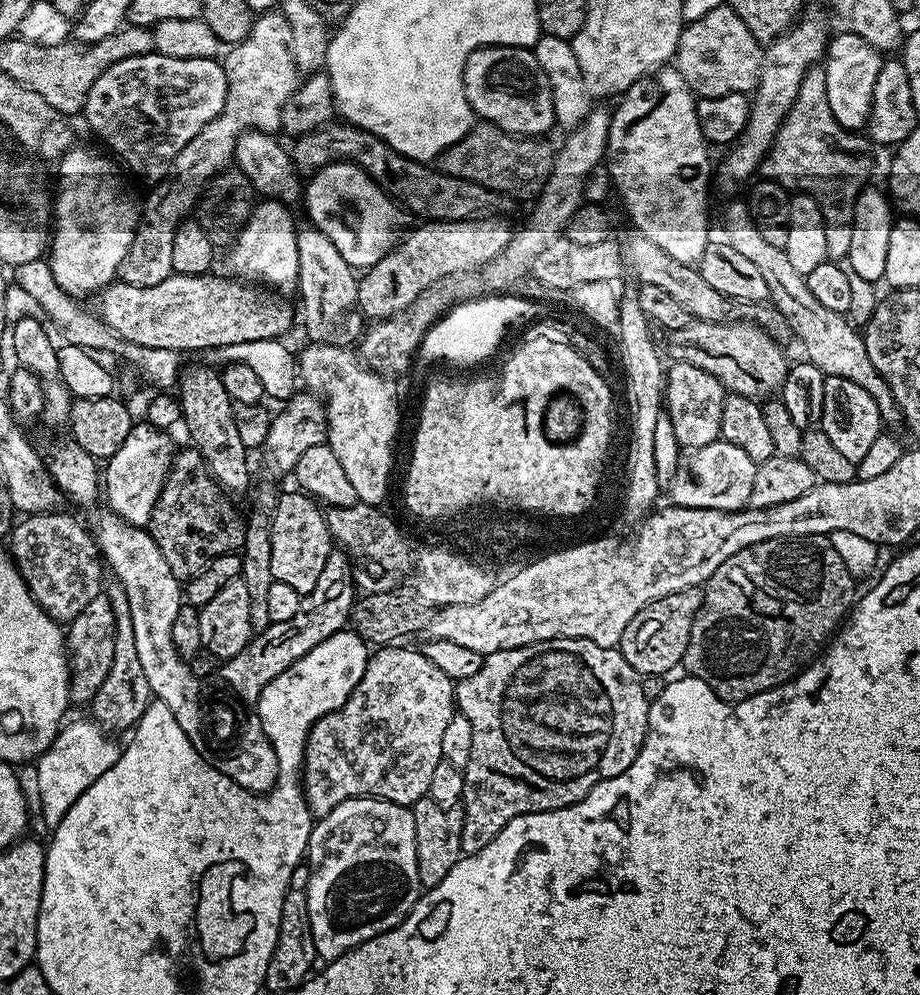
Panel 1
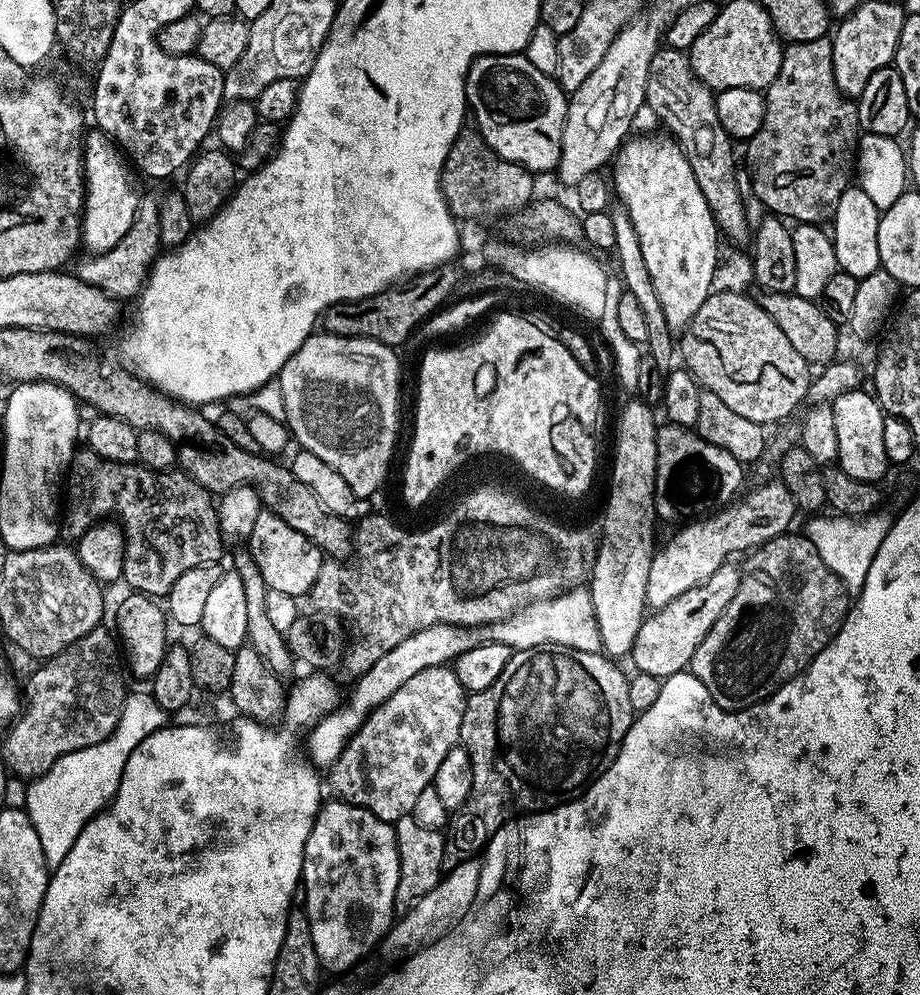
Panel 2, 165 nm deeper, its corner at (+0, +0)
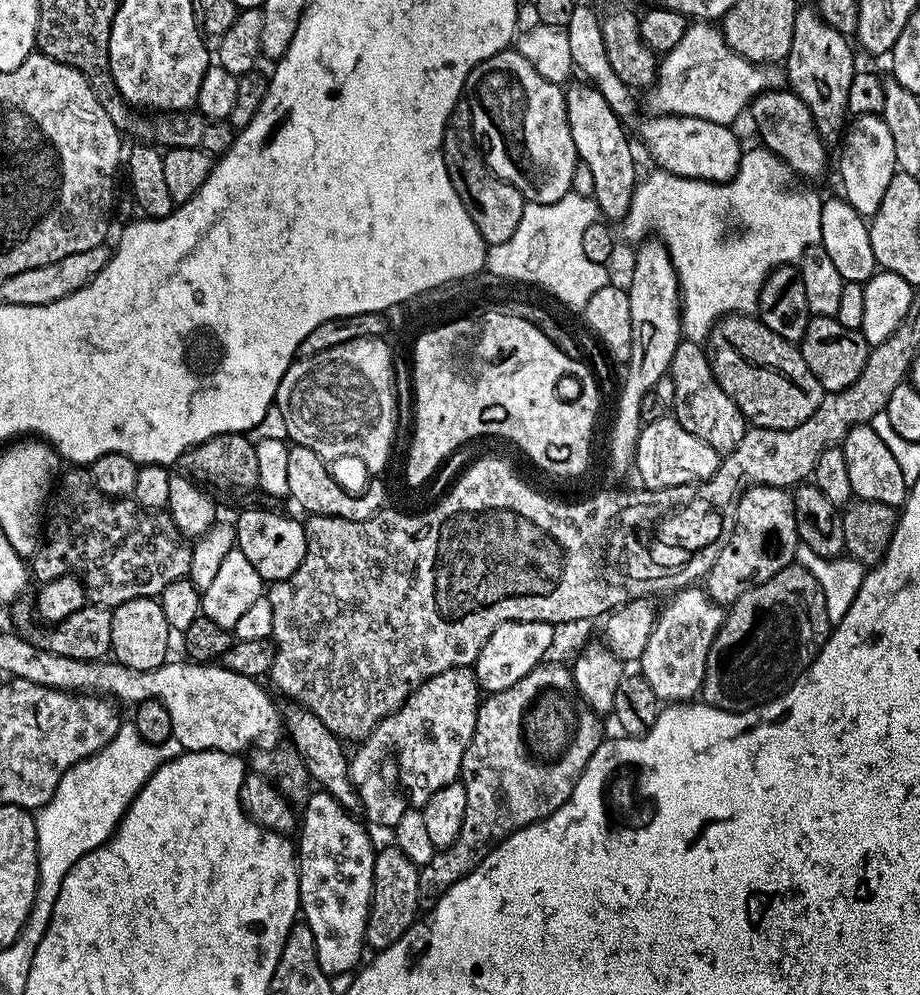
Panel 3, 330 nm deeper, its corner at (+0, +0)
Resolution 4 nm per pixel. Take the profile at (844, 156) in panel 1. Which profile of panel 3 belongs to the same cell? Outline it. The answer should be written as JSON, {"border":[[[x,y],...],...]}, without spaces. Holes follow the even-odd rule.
{"border":[[[797,7],[794,34],[786,61],[786,84],[791,91],[806,102],[820,135],[825,141],[839,137],[845,131],[849,119],[848,99],[850,82],[858,71],[856,56],[852,53],[849,37],[843,36],[834,26],[824,23],[823,16],[815,7]]]}

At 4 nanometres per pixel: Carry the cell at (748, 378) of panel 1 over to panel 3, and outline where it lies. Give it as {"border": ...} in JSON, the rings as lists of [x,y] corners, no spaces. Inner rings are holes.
{"border":[[[733,314],[717,320],[710,337],[711,344],[710,359],[716,380],[722,390],[730,394],[749,425],[757,428],[793,428],[806,422],[806,418],[810,418],[810,414],[814,414],[814,410],[818,410],[824,401],[824,387],[818,378],[814,378],[814,374],[810,374],[810,366],[806,366],[799,347],[778,338],[778,334],[774,334],[774,330],[767,328],[755,315]]]}

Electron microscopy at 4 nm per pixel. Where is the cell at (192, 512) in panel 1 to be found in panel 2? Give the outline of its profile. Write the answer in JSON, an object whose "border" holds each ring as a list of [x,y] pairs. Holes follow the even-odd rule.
{"border":[[[80,446],[75,449],[72,460],[66,471],[66,488],[68,484],[68,501],[62,504],[62,519],[59,521],[59,535],[68,539],[68,542],[75,542],[83,535],[85,531],[92,525],[99,521],[103,521],[105,517],[109,516],[118,521],[120,528],[124,533],[124,575],[122,577],[123,583],[128,583],[129,589],[135,590],[137,593],[144,593],[153,598],[167,597],[170,586],[174,586],[174,582],[181,574],[186,574],[186,570],[190,570],[194,566],[205,562],[216,562],[221,558],[220,543],[222,537],[218,531],[218,521],[216,518],[217,505],[214,503],[213,493],[206,491],[202,486],[198,486],[198,482],[194,482],[188,475],[179,470],[167,471],[152,471],[145,468],[139,462],[131,464],[119,464],[116,460],[103,460],[98,454],[94,454],[91,448],[87,446]]]}

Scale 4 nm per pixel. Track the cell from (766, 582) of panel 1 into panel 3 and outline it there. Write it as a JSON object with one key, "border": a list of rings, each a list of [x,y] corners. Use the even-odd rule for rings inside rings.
{"border":[[[795,562],[778,570],[774,578],[746,590],[746,594],[738,597],[727,609],[724,625],[710,646],[702,689],[703,703],[727,712],[738,712],[781,696],[814,663],[829,635],[826,594],[822,594],[818,578]]]}

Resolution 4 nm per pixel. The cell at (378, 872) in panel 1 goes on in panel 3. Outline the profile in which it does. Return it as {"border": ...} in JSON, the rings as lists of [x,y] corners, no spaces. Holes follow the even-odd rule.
{"border":[[[316,790],[303,805],[302,823],[298,828],[300,912],[303,923],[314,930],[318,962],[329,974],[352,972],[361,963],[360,955],[366,952],[364,935],[372,901],[377,849],[372,848],[367,830],[356,819],[329,792]]]}

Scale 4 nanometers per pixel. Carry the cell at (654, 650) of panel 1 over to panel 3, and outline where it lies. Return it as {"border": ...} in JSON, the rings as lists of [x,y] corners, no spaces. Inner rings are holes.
{"border":[[[753,484],[740,495],[735,521],[736,528],[706,577],[709,598],[721,606],[731,606],[738,597],[746,594],[746,590],[774,578],[778,570],[793,564],[796,548],[801,543],[796,529],[793,493],[789,489]]]}

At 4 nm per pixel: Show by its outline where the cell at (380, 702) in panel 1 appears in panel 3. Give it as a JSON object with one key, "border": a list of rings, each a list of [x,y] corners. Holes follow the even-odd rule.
{"border":[[[468,666],[451,668],[418,686],[408,695],[406,702],[397,712],[391,712],[386,719],[380,721],[380,725],[363,740],[357,747],[360,749],[357,750],[356,756],[354,752],[350,760],[352,781],[360,795],[363,815],[366,814],[374,823],[391,829],[398,822],[398,818],[402,818],[406,807],[406,801],[400,791],[423,797],[426,790],[457,783],[466,746],[474,734],[481,699],[482,693],[480,685],[476,683],[475,671]]]}

